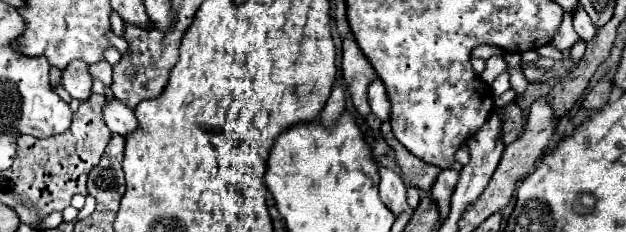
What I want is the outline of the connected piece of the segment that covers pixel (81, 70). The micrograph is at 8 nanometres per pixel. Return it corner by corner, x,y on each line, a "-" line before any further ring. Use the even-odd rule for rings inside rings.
72,61
62,71
62,87
70,93
72,99
86,101
92,93
92,77
88,73
88,65
84,61

